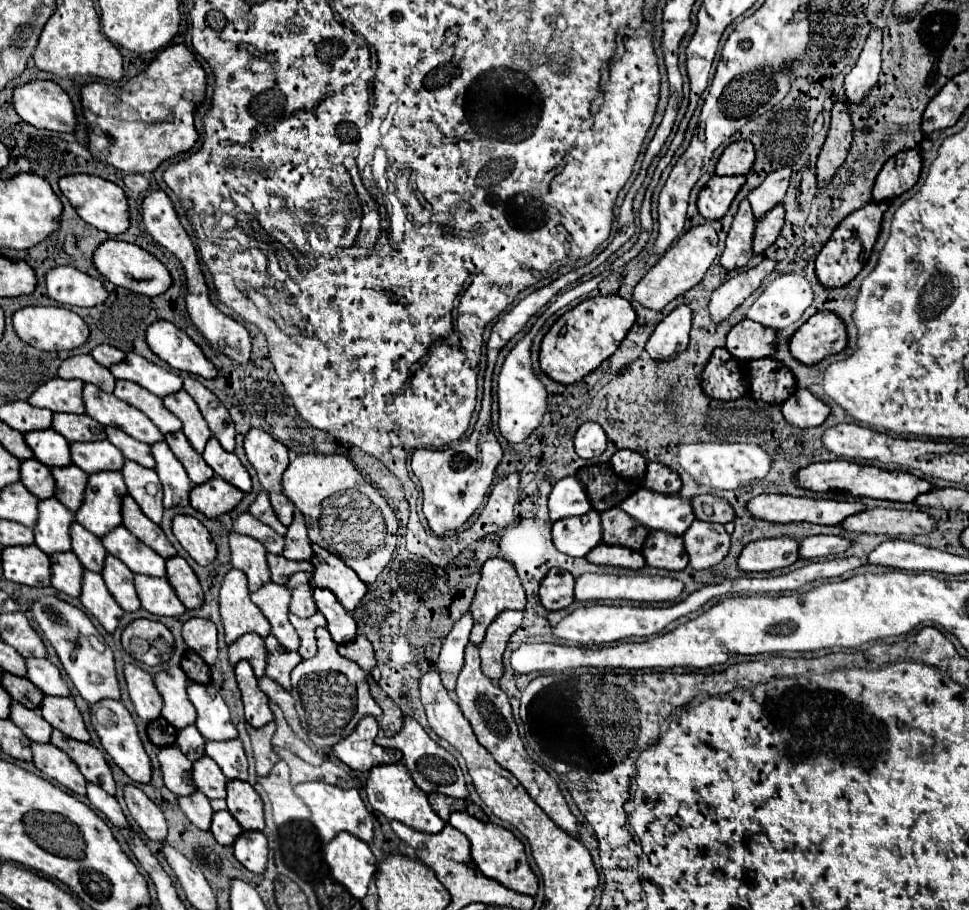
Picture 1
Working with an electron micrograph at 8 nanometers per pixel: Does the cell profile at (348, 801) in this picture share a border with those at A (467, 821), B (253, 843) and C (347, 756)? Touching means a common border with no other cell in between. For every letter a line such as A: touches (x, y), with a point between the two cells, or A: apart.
A: apart
B: apart
C: apart

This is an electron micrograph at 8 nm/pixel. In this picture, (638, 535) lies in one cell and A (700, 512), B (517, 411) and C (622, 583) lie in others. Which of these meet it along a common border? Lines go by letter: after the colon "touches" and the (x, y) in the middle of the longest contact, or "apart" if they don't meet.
A: apart
B: apart
C: apart

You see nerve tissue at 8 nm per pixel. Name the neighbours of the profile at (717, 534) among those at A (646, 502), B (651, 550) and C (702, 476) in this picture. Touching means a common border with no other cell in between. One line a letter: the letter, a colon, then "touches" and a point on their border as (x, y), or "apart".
A: touches (688, 527)
B: touches (685, 550)
C: apart

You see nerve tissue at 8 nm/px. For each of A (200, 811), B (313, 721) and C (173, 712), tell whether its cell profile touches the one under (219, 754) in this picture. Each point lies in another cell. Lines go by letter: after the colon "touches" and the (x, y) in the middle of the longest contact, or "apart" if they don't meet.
A: apart
B: apart
C: apart

